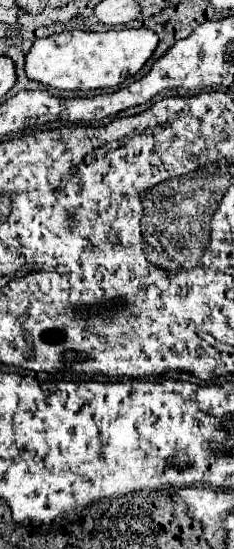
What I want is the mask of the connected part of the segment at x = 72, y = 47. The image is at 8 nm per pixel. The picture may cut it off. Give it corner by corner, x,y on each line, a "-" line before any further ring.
112,29
112,31
64,31
46,39
36,39
26,55
26,75
32,81
54,89
108,89
120,85
128,75
136,75
152,57
158,35
150,29

